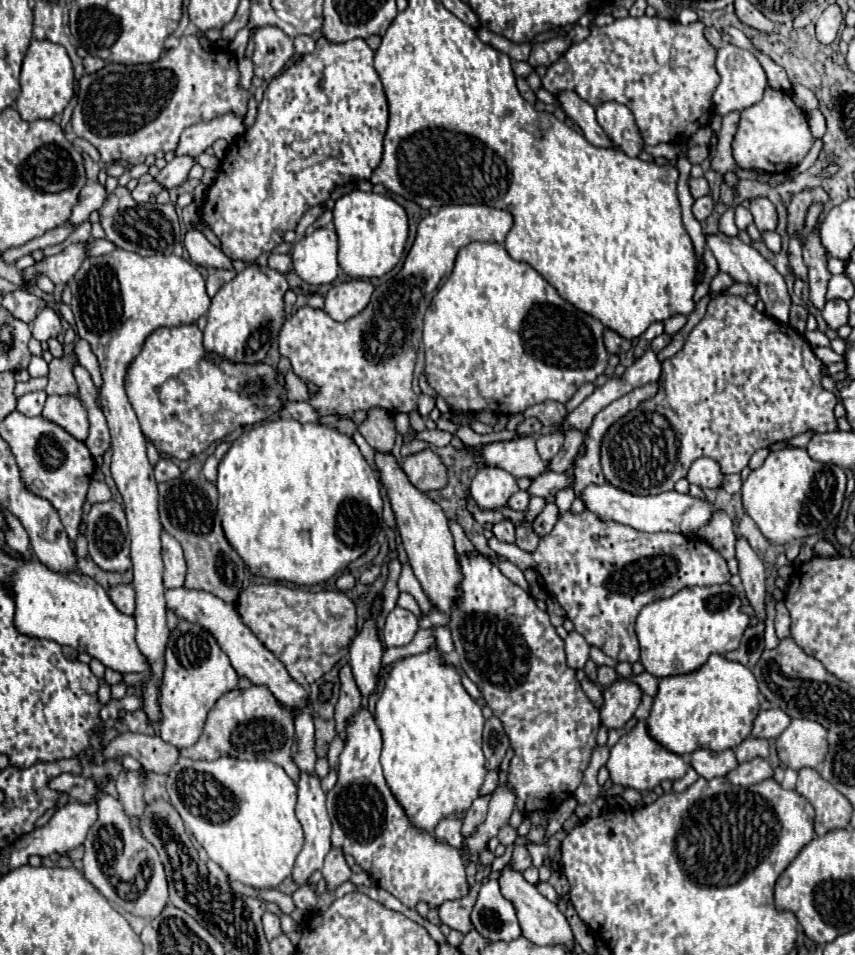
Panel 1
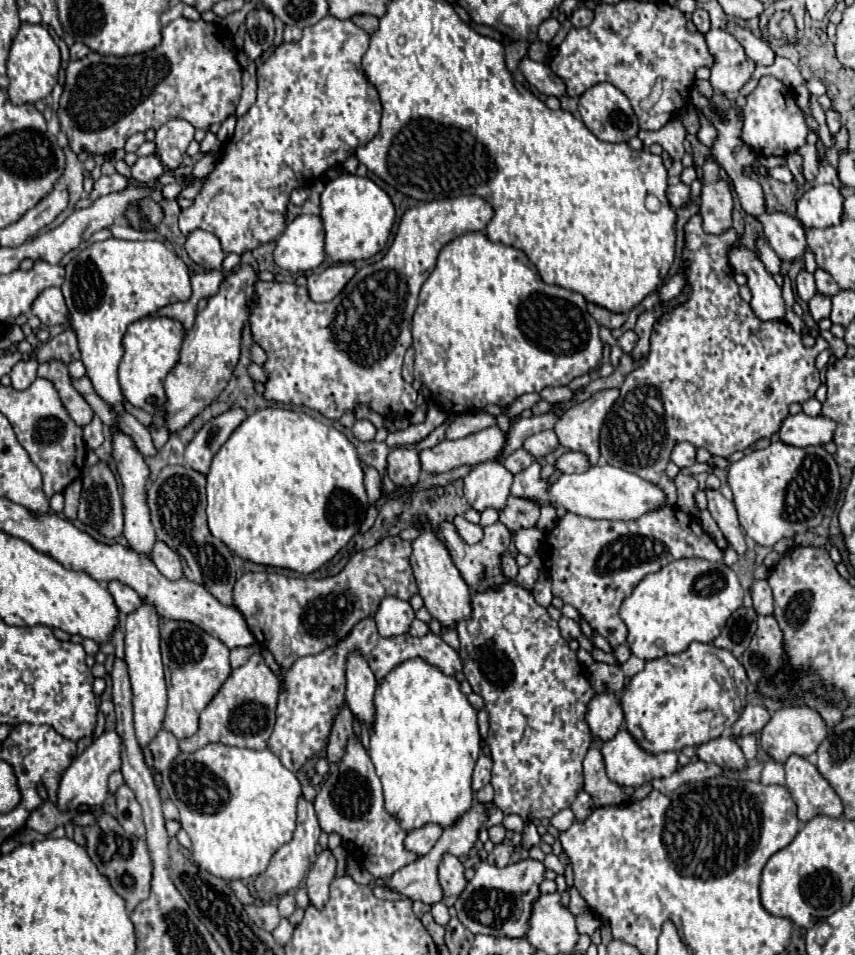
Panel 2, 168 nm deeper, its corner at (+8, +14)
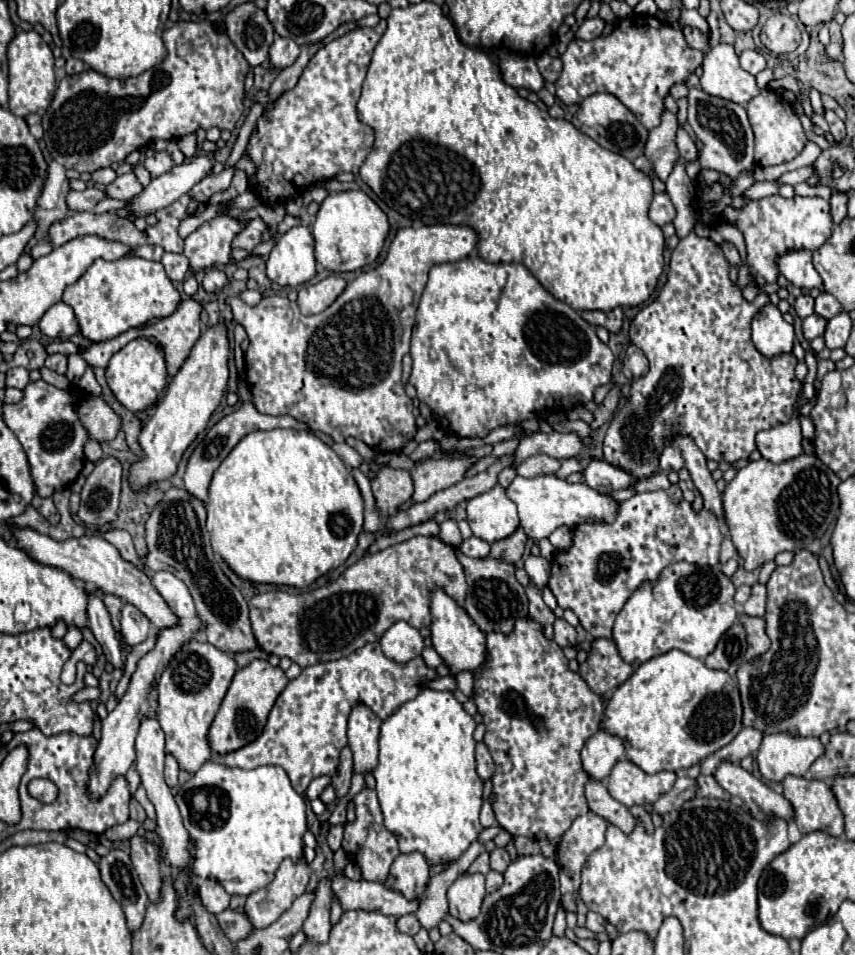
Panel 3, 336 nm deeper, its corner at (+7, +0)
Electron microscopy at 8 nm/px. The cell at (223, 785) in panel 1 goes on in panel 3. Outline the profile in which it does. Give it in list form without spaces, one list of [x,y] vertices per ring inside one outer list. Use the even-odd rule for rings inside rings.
[[[209,760],[187,784],[179,786],[175,802],[191,834],[193,874],[199,878],[215,878],[229,894],[247,896],[265,888],[285,858],[297,862],[303,854],[307,806],[303,796],[289,784],[281,766],[241,770]]]

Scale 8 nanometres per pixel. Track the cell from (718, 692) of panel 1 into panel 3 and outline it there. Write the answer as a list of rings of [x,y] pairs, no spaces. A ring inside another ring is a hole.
[[[669,650],[643,662],[621,686],[615,688],[605,706],[607,718],[603,720],[603,728],[605,732],[623,740],[627,758],[645,774],[657,774],[661,770],[677,772],[681,768],[687,770],[693,764],[703,762],[709,754],[729,744],[743,728],[741,712],[743,708],[735,678],[731,678],[727,672],[707,668],[703,660],[691,658],[681,650]]]

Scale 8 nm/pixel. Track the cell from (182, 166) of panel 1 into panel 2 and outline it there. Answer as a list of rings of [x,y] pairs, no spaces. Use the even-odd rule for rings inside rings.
[[[158,152],[138,158],[136,164],[132,166],[132,178],[138,182],[152,182],[154,178],[158,178],[162,174],[164,174],[164,168],[162,168],[162,160],[160,160]]]

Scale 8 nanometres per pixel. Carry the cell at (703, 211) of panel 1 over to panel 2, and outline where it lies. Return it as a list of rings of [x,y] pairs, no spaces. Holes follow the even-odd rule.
[[[680,182],[680,184],[676,184],[676,186],[668,186],[666,196],[668,196],[672,208],[678,210],[678,208],[682,208],[686,202],[690,202],[690,186],[684,184],[684,182]]]

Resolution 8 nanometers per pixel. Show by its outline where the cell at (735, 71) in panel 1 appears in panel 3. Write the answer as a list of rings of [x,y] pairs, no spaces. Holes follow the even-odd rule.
[[[717,44],[705,54],[701,88],[711,96],[737,104],[747,104],[761,92],[755,76],[739,66],[739,58],[731,44]]]

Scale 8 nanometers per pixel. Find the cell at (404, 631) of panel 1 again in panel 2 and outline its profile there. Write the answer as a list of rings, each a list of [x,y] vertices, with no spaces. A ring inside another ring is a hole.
[[[386,596],[380,602],[374,620],[380,636],[398,636],[408,632],[410,622],[414,620],[414,610],[406,600],[400,600],[396,596]]]

